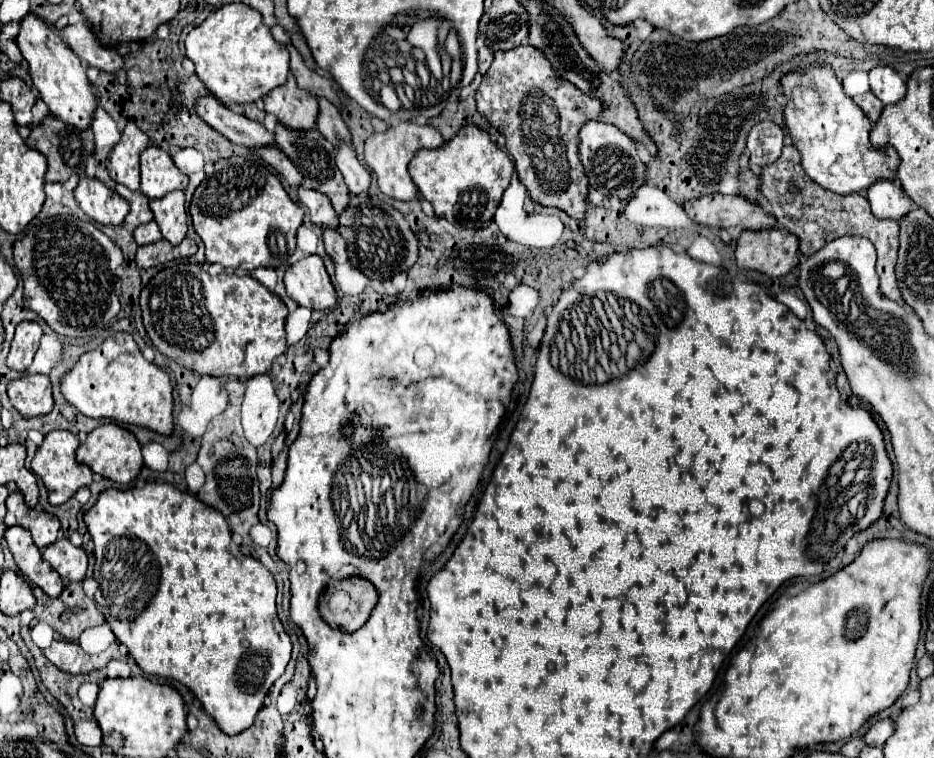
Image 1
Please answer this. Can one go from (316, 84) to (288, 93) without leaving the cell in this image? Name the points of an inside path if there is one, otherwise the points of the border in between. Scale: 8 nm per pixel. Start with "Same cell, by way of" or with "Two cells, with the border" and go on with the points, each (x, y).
Two cells, with the border (290, 73), (296, 78), (296, 83), (298, 84), (298, 87), (300, 87), (300, 89), (308, 90), (309, 94), (318, 97)

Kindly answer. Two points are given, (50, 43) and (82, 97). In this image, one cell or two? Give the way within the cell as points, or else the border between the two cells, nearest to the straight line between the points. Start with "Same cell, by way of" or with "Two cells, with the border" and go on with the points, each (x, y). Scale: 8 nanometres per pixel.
Same cell, by way of (83, 96)

